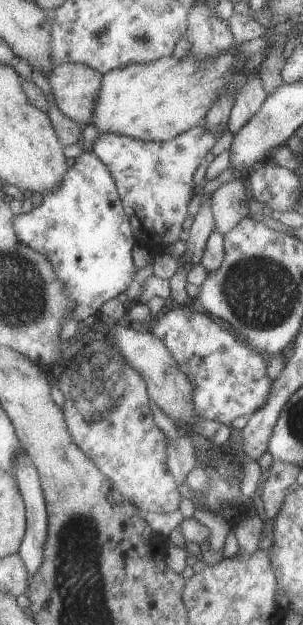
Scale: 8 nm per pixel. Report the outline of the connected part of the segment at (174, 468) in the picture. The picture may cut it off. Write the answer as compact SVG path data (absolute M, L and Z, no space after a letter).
M181 433L178 440L167 441L169 470L174 476L176 485L187 484L187 474L199 463L195 444L191 436Z

